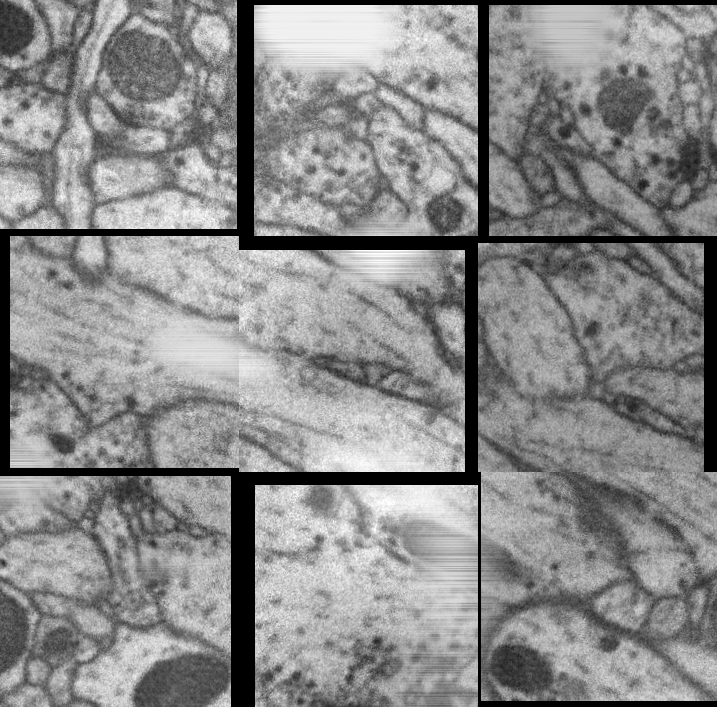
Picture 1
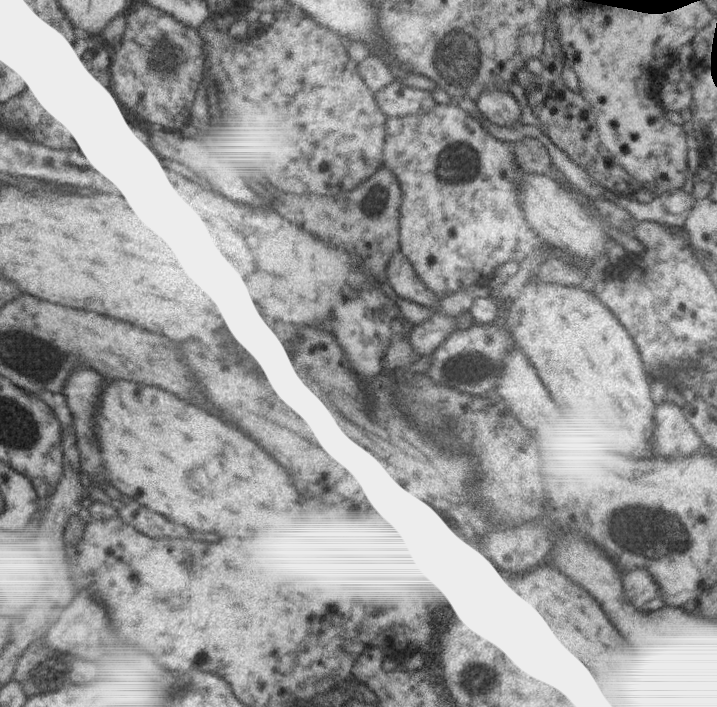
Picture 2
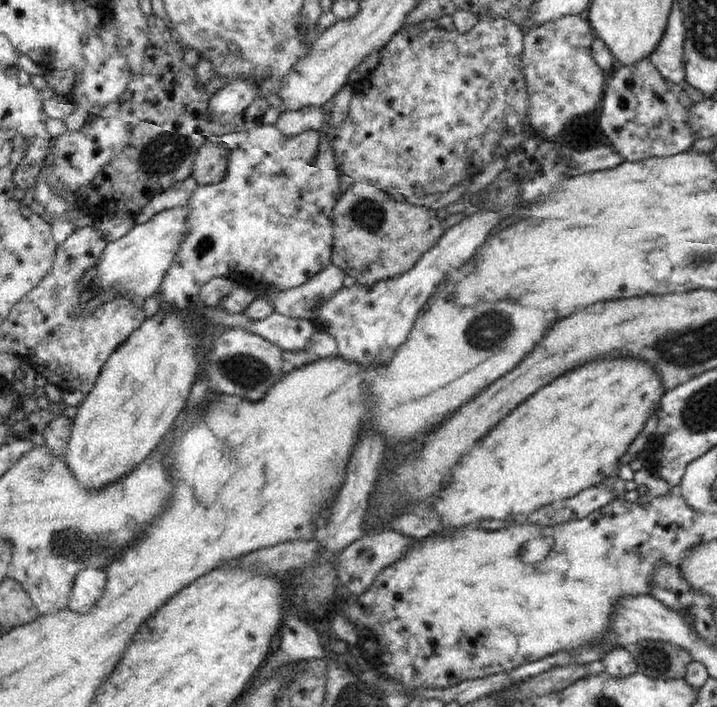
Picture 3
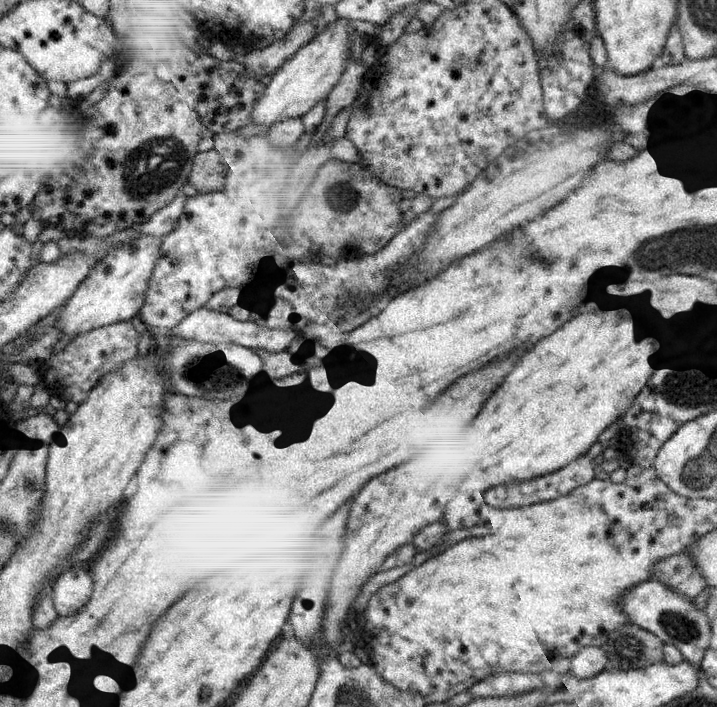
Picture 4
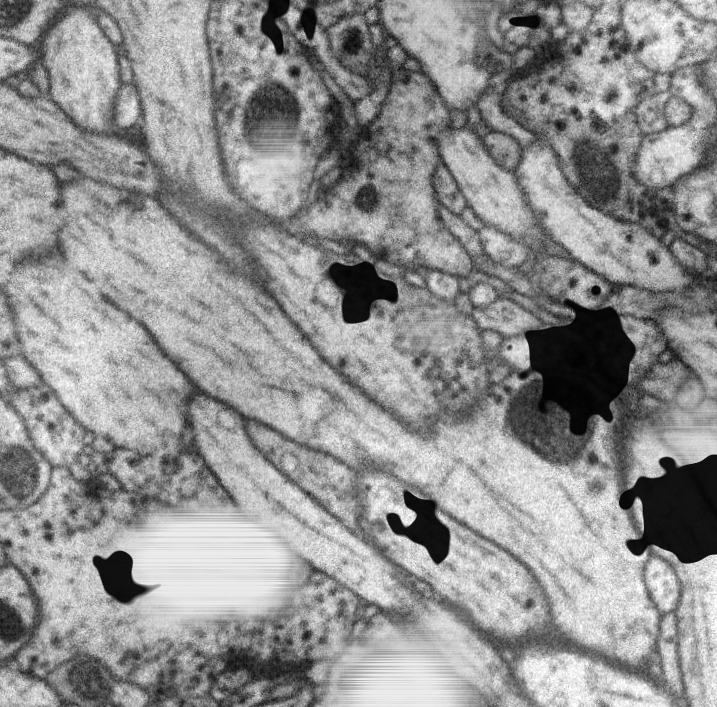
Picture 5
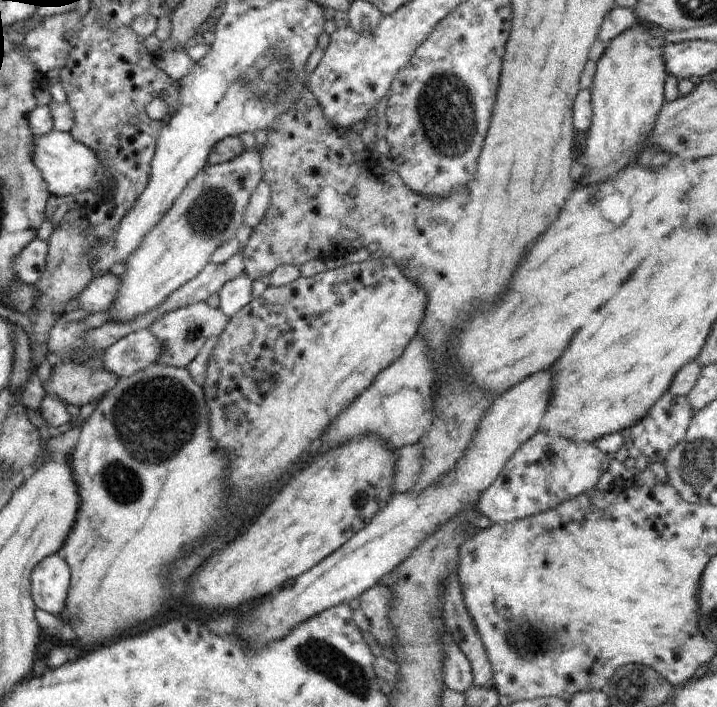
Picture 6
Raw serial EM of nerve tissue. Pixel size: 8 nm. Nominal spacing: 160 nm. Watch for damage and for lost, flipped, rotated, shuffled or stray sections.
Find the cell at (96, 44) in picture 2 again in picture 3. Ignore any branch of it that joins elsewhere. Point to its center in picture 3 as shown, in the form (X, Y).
(644, 117)

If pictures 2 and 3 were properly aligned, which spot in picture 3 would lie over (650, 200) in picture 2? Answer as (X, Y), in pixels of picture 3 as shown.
(88, 209)

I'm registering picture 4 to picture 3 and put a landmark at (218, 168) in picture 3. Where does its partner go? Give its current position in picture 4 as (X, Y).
(212, 178)

